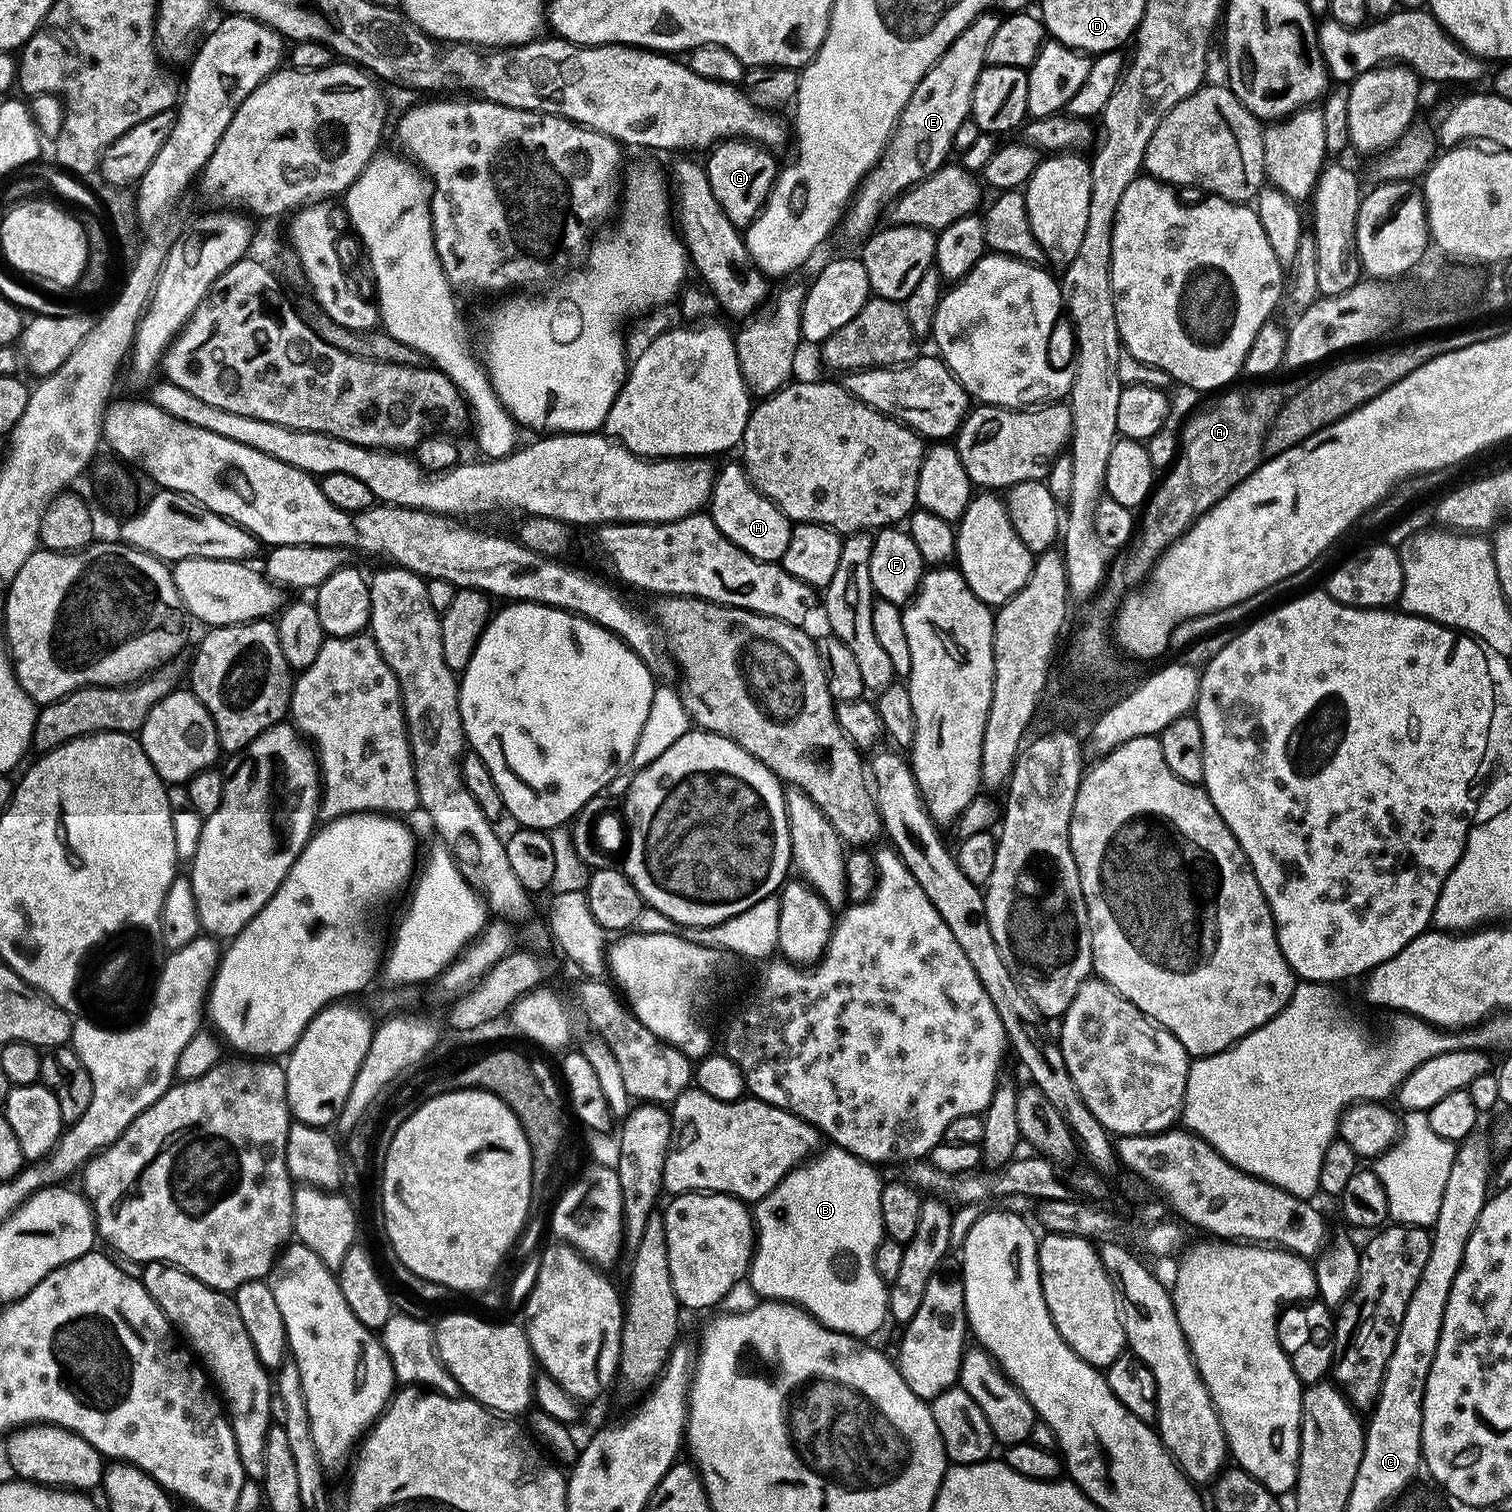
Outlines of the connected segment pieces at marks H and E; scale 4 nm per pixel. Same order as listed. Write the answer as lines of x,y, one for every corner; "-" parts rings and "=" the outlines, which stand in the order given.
736,462
719,469
710,501
710,515
720,533
750,558
767,564
780,564
783,561
786,549
790,547
793,521
784,515
777,504
767,500
756,489
744,471
743,463
=
996,14
978,17
948,47
946,54
942,54
926,78
922,78
918,90
914,90
902,118
896,124
896,132
880,159
880,165
864,179
859,192
880,196
892,186
900,196
949,163
948,155
964,123
969,123
972,115
974,90
978,86
978,78
982,78
984,69
989,67
986,50
990,50
990,41
994,39
994,34
998,34
1000,21
1001,17

